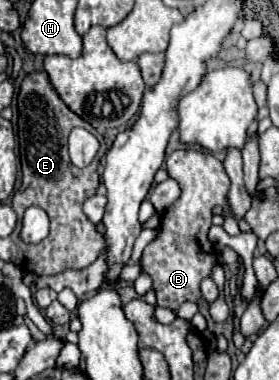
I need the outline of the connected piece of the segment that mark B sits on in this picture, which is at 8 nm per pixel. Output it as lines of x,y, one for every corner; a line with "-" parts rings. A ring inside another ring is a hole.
179,148
175,150
169,158
167,158
167,172
173,180
179,182
181,186
181,196
179,200
163,214
161,218
161,226
157,228
157,236
155,240
151,240
141,256
141,270
145,274
149,274
153,278
153,290
157,294
157,306
161,308
169,308
177,314
179,306
185,300
191,302
199,302
201,298
201,280
209,278
213,268
219,264
217,260
217,252
213,248
213,244
207,238
207,232
211,228
211,218
213,218
213,208
221,206
223,214
231,214
227,212
227,188
229,188
229,176
225,174
221,160
215,158
211,152
203,152
203,150
195,150
195,148

